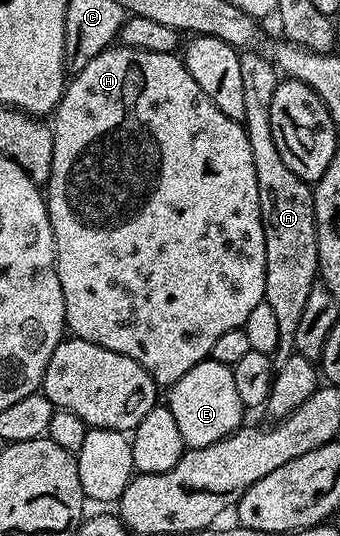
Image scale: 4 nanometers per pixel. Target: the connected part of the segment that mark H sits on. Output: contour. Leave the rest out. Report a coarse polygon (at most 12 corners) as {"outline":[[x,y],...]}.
{"outline":[[182,56],[68,80],[70,336],[156,386],[266,295],[253,151]]}

